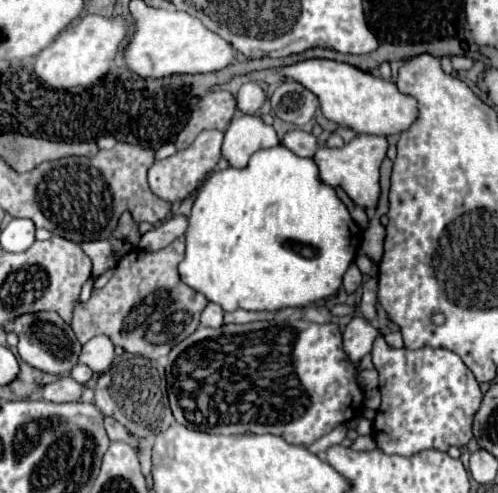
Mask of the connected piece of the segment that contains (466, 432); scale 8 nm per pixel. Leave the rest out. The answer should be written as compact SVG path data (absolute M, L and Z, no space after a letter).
M384 337L372 347L372 361L380 373L382 405L372 421L372 437L376 447L390 455L412 457L426 449L448 451L448 447L464 447L472 439L472 419L482 403L482 391L464 365L464 361L448 349L394 349Z

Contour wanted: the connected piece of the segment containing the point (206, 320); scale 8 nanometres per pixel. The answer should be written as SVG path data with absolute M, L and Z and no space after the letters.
M208 303L206 309L202 311L200 323L202 323L204 327L220 327L220 325L222 325L222 317L224 317L222 307L216 305L216 303Z

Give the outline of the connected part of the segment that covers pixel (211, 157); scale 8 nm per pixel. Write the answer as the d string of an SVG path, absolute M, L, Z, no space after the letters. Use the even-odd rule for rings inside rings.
M216 129L214 131L202 131L188 149L178 151L172 157L166 157L162 161L152 163L152 167L148 169L150 191L156 197L160 197L168 203L182 201L184 197L188 197L200 185L200 181L206 177L206 173L210 173L216 167L216 163L220 161L220 157L222 157L222 139L224 139L224 131L216 131Z

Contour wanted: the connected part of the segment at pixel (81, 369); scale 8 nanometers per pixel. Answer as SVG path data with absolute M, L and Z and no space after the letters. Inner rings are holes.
M76 365L76 367L72 369L70 377L72 377L74 381L78 381L80 385L86 385L86 383L90 381L90 377L92 377L92 371L90 371L88 367L84 367L84 365Z

